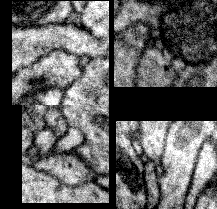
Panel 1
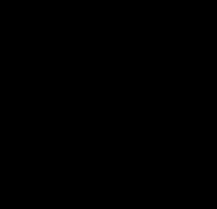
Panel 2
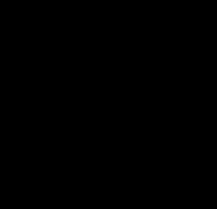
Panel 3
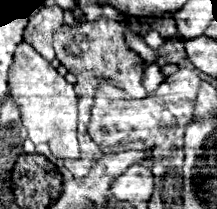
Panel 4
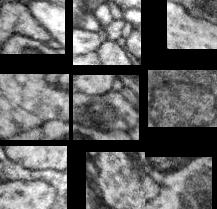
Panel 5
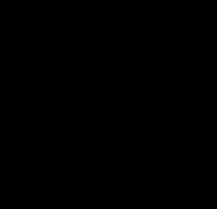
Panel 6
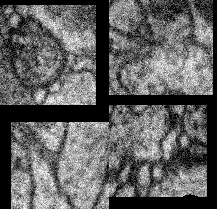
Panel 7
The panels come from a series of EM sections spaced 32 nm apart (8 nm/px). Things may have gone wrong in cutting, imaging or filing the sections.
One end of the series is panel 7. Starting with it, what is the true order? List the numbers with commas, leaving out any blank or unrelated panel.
7, 4, 5, 1

